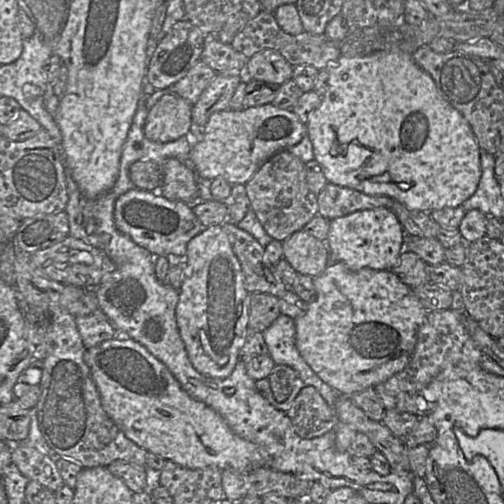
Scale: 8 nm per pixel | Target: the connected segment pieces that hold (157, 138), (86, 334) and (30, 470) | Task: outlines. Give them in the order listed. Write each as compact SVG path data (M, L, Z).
M173 92L164 94L148 111L145 136L155 142L167 143L189 135L192 106Z
M104 312L75 317L75 322L86 349L103 341L111 340L118 335L117 330Z
M3 440L11 452L11 460L22 475L35 480L51 491L56 491L65 483L55 462L47 455L23 441Z

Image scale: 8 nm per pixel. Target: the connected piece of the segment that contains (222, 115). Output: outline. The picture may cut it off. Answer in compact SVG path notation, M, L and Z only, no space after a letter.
M272 103L240 110L214 112L198 134L185 164L201 178L224 178L229 184L244 184L274 154L298 144L307 134L307 126L291 109L280 109Z

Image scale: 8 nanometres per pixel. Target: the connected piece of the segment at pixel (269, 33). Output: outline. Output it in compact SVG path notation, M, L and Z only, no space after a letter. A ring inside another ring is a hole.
M262 10L236 34L230 45L236 51L243 53L247 58L251 58L254 54L264 49L274 49L282 54L293 67L297 65L311 65L320 71L327 68L340 57L339 44L330 40L324 33L313 35L303 31L298 35L288 34L280 28L273 13Z

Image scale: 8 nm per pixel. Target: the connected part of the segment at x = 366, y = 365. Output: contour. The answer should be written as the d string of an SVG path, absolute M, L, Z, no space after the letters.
M330 262L320 275L313 278L313 283L316 291L314 301L307 303L306 311L294 319L296 326L295 343L303 359L321 380L335 389L340 395L351 397L357 392L385 382L406 367L417 342L418 329L423 324L427 314L427 310L416 297L411 287L403 283L399 277L390 270L363 268L358 271L352 271L342 262Z

